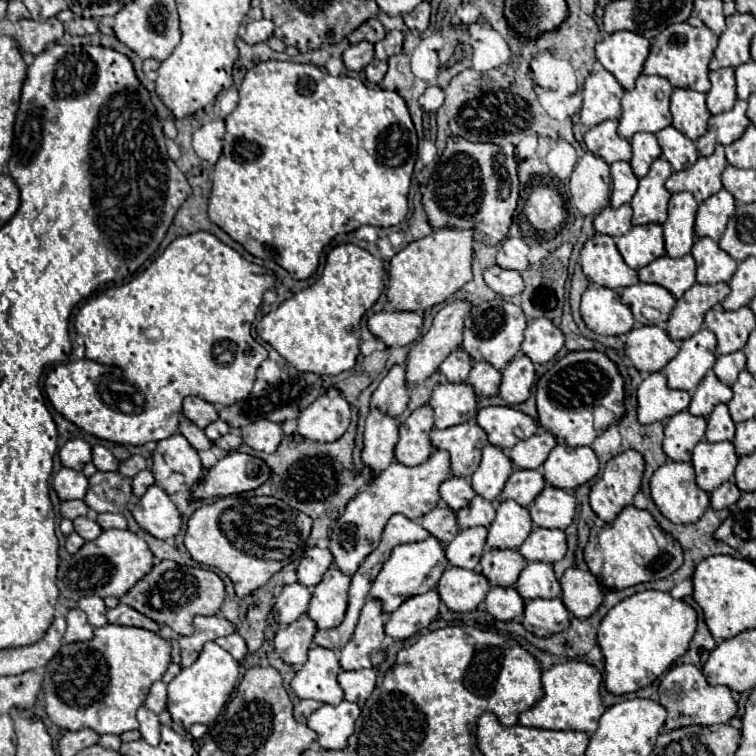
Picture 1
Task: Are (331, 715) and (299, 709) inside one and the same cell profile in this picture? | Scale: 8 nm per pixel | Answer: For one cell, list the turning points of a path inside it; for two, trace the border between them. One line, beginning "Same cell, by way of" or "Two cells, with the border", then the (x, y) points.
Two cells, with the border (307, 723), (308, 718), (310, 718), (310, 716), (316, 710), (322, 708), (324, 704)

